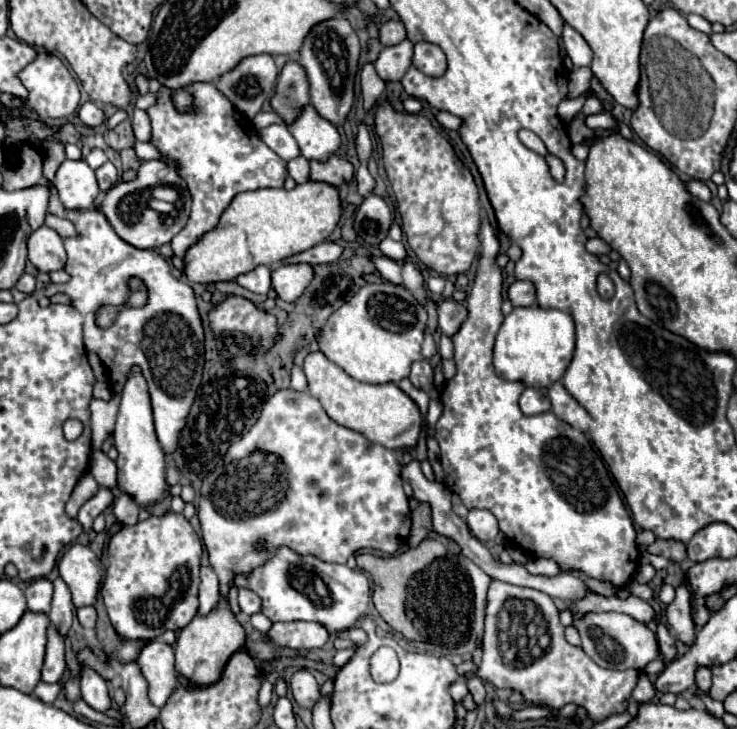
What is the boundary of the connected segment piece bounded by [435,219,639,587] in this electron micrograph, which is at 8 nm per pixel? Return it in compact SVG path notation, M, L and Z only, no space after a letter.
M481 221L481 259L473 289L467 297L469 317L453 335L457 375L447 381L441 393L443 415L435 425L435 437L441 447L441 465L445 471L445 487L461 497L467 509L487 509L497 521L499 529L519 545L529 557L553 559L561 571L581 571L587 577L607 581L613 587L625 587L639 565L639 551L635 547L635 525L625 509L615 481L611 479L601 455L589 443L583 431L573 429L569 423L557 419L551 411L547 415L527 417L521 413L517 401L523 393L523 383L505 381L497 377L491 353L497 331L503 323L501 313L501 269L495 265L499 241L491 225Z

